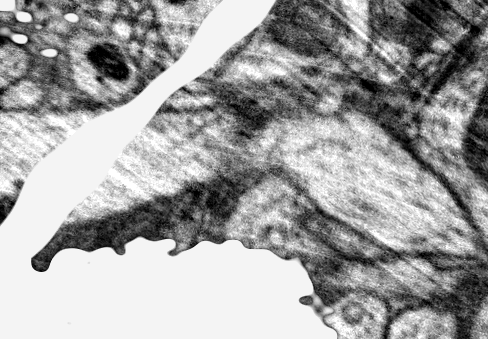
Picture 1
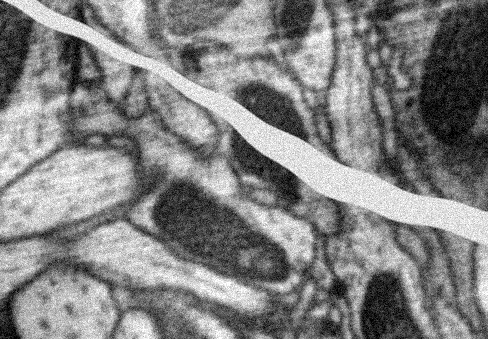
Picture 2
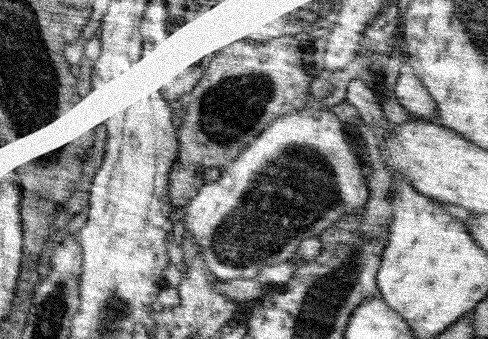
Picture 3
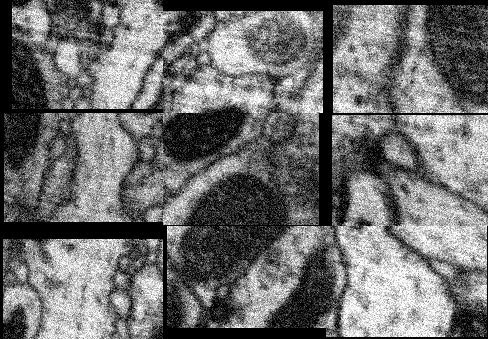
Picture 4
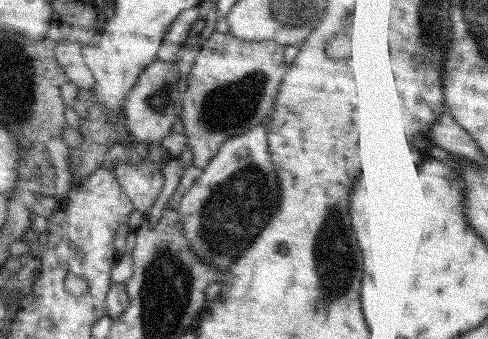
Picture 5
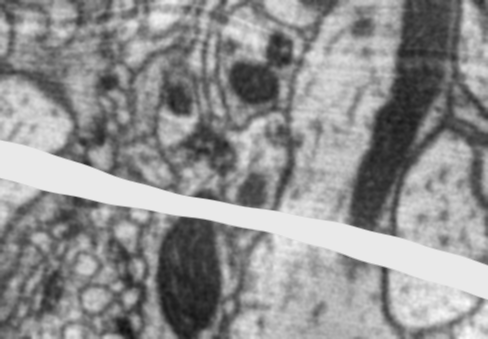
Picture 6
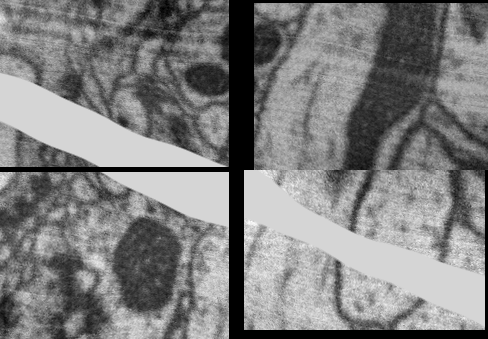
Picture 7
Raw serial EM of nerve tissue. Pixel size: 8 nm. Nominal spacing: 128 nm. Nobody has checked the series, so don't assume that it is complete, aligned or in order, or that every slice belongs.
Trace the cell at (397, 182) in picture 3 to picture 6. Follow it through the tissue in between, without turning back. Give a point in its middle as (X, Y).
(442, 237)

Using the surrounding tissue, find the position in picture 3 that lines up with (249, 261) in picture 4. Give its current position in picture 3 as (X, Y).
(291, 240)

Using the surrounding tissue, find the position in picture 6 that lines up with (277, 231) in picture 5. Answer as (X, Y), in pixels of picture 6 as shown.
(304, 207)

